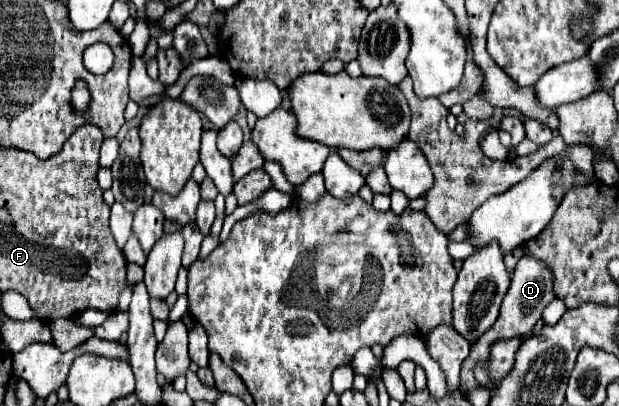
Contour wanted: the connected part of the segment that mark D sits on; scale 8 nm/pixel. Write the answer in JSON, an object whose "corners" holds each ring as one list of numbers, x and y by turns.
{"corners":[[524,256,518,260,514,272,512,272,512,278,510,278,510,288,502,300,502,306,500,306,500,316,496,320,496,324,486,332,482,334,482,338,478,338,478,342,472,346,470,350,470,356,464,360,462,364,462,374,460,374,460,386,462,388,478,388,474,376,472,376,472,368,478,364,478,362,486,362,488,360,488,352,490,352,490,344,494,340,502,340,502,338,526,338,532,334,532,328,536,324,536,320,542,316,542,310,556,298,554,294,554,286,552,286,552,280,554,280,554,274,550,268,546,268,546,264,534,256]]}

